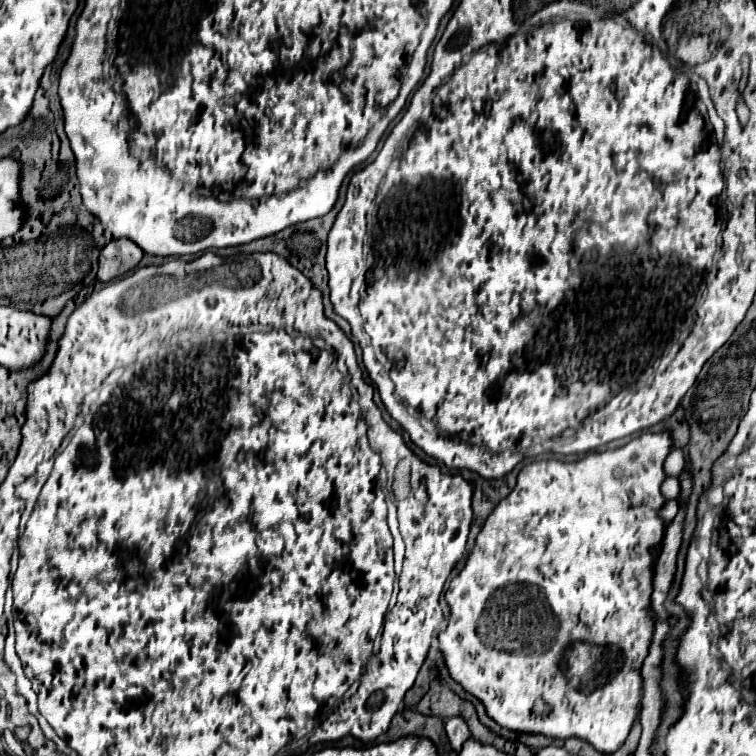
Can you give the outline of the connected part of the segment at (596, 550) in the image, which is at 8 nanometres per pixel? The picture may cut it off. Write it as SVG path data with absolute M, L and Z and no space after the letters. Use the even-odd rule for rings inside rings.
M646 434L646 436L638 436L638 438L630 440L622 448L594 452L576 462L540 460L526 464L518 474L518 482L516 482L514 490L488 516L482 532L476 538L476 546L474 546L470 558L466 560L464 570L450 582L450 588L446 592L446 600L450 604L450 624L446 626L444 632L440 632L438 640L440 640L440 650L444 652L450 676L456 682L460 682L466 692L470 692L472 696L482 700L488 716L494 722L498 722L500 726L504 726L508 730L516 730L516 732L534 732L534 734L544 734L544 736L560 738L560 740L574 736L574 738L586 740L598 752L604 752L604 754L612 754L624 744L624 740L632 728L632 722L636 720L636 714L640 710L640 698L642 698L640 666L648 654L648 646L650 646L652 632L654 632L654 624L648 616L654 560L652 560L648 548L660 544L662 534L664 534L664 522L658 518L658 508L666 502L666 498L660 494L660 484L666 478L662 464L670 450L672 450L670 434ZM576 642L588 642L588 644L598 646L600 666L592 666L592 668L596 668L596 670L592 670L592 674L582 676L578 686L570 686L568 670L566 670L566 666L560 666L560 660L562 660L564 650ZM538 700L548 706L546 716L534 714L534 704Z

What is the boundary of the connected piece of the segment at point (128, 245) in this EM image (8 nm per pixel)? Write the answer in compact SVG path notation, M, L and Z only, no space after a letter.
M128 238L110 240L102 252L100 252L100 266L98 266L98 280L110 282L124 274L128 274L132 268L138 266L144 252L138 244L130 242Z

